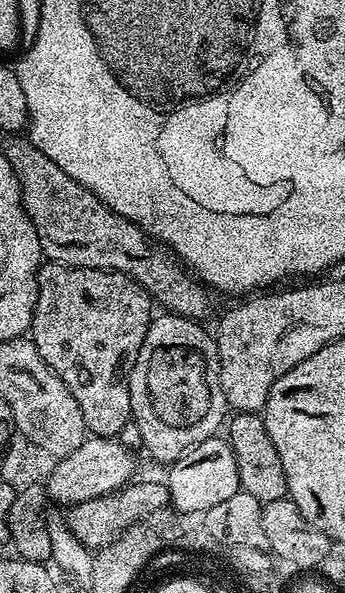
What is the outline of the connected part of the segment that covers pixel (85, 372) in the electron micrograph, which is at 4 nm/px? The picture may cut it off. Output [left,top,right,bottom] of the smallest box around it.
[30,263,154,437]

